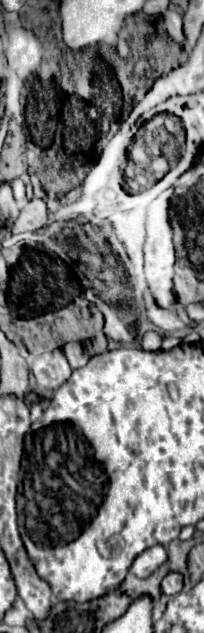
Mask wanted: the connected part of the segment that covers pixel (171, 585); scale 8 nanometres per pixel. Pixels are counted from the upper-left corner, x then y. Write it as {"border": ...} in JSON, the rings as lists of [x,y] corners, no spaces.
{"border":[[[168,572],[166,576],[164,576],[164,580],[162,580],[162,592],[164,594],[168,594],[168,596],[174,596],[174,594],[178,594],[180,590],[182,590],[182,576],[178,574],[178,572]]]}

